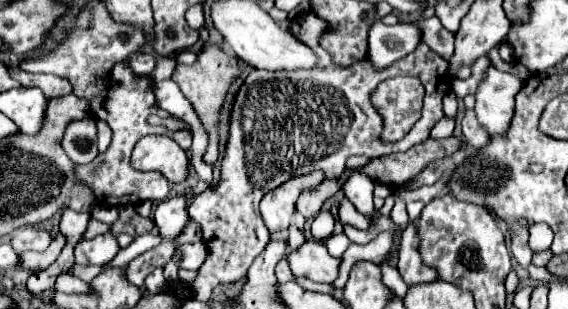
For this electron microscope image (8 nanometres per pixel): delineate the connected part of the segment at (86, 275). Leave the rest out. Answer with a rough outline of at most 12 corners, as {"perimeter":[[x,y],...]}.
{"perimeter":[[75,264],[69,273],[89,283],[100,274],[99,266]]}

